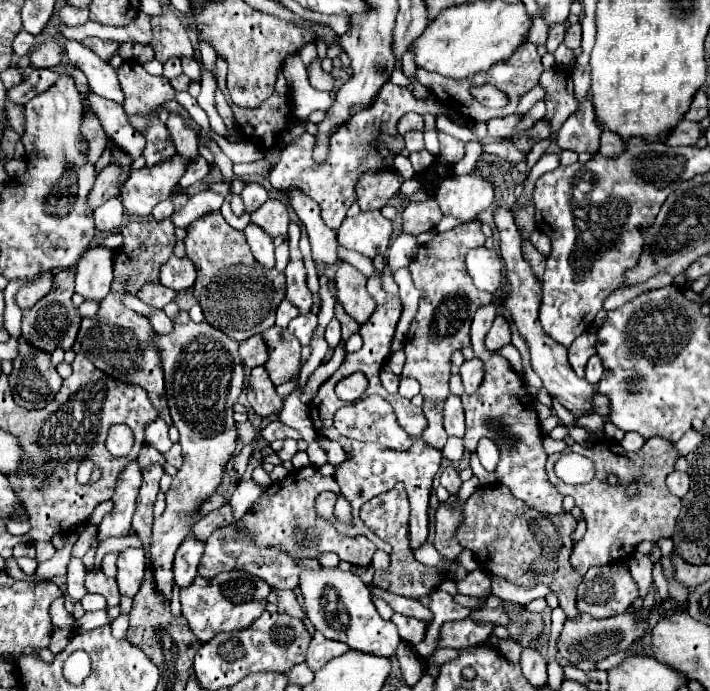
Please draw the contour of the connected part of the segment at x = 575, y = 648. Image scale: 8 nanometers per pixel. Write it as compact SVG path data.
M582 614L580 618L576 618L576 622L572 620L566 620L560 636L558 636L558 642L556 642L556 648L558 652L570 660L570 662L582 662L584 658L590 660L590 662L600 662L616 652L622 652L622 650L628 650L628 646L632 646L634 640L642 638L644 632L646 632L646 626L648 622L644 622L642 626L638 626L634 622L634 614L622 614L622 616L612 616L612 618L592 618L588 614Z

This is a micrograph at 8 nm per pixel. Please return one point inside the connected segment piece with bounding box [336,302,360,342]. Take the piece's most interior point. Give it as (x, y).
(349, 326)

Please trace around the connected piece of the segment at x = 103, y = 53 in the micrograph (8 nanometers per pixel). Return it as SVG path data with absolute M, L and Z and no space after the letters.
M98 38L84 40L82 44L86 48L90 48L92 52L96 52L104 62L110 62L110 58L114 54L118 54L118 48L120 48L120 42L114 42L114 40L98 40Z

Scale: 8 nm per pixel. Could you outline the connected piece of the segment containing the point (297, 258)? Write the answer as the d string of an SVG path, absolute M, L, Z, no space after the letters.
M290 222L288 238L290 238L290 262L286 266L286 296L288 300L296 302L296 306L300 306L302 314L306 314L312 308L312 294L306 286L306 268L298 248L300 228L296 222Z

